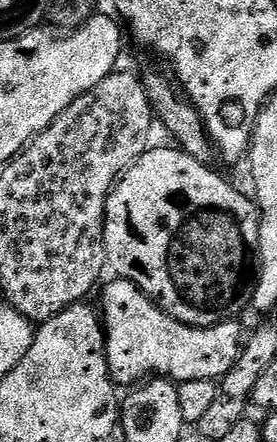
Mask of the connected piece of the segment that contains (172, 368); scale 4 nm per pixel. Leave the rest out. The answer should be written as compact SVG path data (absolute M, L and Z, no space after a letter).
M114 278L111 281L106 286L104 284L101 289L103 292L100 314L106 333L106 361L115 385L128 388L152 375L167 377L178 384L188 381L216 382L233 369L241 356L244 344L244 335L242 336L239 326L232 322L233 320L222 321L214 328L190 327L168 315L155 301L148 299L132 281L121 278Z

